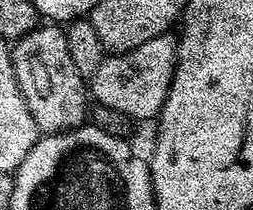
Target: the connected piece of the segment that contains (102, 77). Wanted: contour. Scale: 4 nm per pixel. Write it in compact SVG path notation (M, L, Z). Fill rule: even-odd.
M168 31L157 35L157 39L149 39L149 43L141 43L141 47L133 47L128 53L104 56L101 67L89 79L90 96L100 105L129 115L135 123L158 118L175 74L176 48L176 34Z

